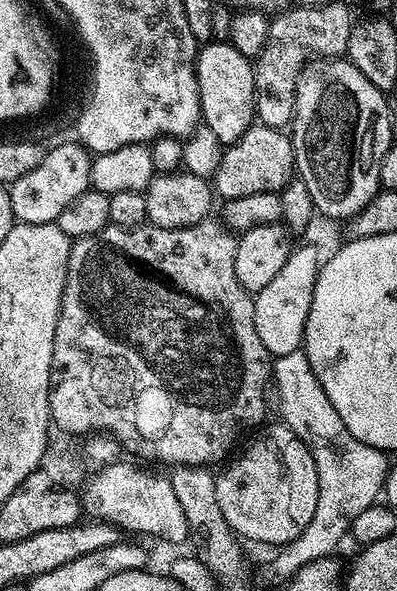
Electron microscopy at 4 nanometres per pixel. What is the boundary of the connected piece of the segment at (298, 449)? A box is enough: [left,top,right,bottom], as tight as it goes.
[215,422,318,547]

